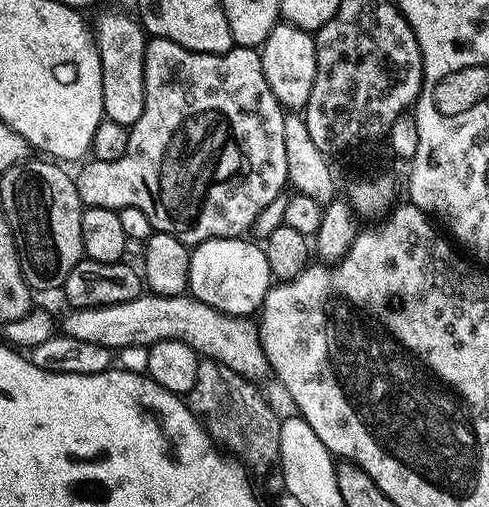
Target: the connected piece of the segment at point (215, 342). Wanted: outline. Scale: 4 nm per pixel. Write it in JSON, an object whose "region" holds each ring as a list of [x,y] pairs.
{"region":[[[140,295],[129,303],[117,303],[105,307],[92,309],[68,308],[63,317],[62,336],[72,337],[85,343],[100,345],[110,351],[118,351],[134,345],[155,345],[158,341],[180,341],[192,345],[195,352],[212,361],[219,361],[225,367],[237,371],[248,381],[258,382],[259,377],[268,376],[269,366],[263,344],[259,342],[259,330],[254,320],[246,317],[231,317],[227,313],[217,311],[205,303],[196,301],[190,295],[182,297],[156,297],[154,295]]]}

